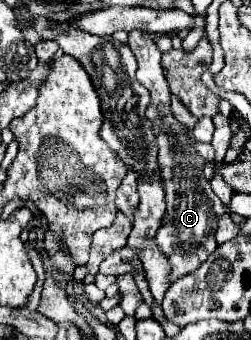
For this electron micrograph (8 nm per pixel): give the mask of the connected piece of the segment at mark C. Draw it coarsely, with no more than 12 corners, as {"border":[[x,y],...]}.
{"border":[[128,33],[136,77],[152,95],[166,191],[156,243],[172,281],[216,251],[226,207],[204,163],[172,119],[162,53],[152,35]]}

